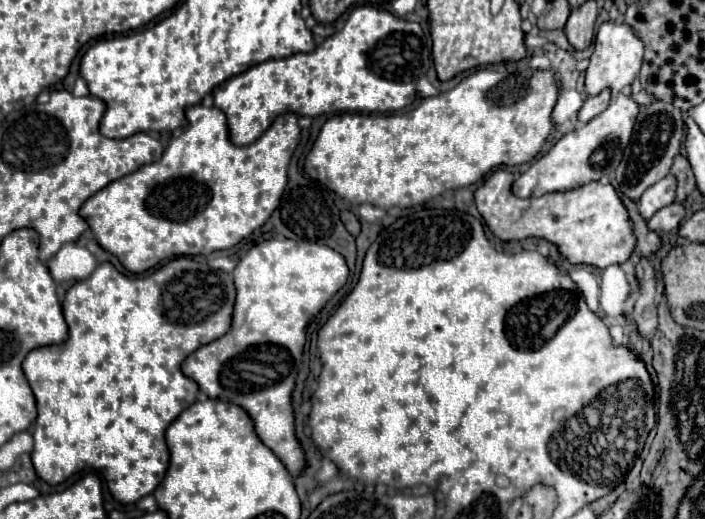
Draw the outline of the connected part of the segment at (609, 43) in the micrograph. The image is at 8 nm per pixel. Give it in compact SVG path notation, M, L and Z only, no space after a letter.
M603 22L597 30L597 38L595 38L595 52L589 58L589 68L585 74L585 90L589 96L599 94L603 88L611 88L611 94L617 96L621 92L621 88L629 86L633 82L633 78L639 74L641 62L643 62L643 42L637 36L635 28L621 22Z

